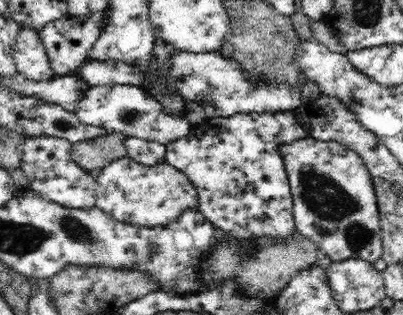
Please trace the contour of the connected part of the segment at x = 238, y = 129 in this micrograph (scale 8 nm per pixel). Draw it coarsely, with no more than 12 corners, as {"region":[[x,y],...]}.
{"region":[[294,111],[207,117],[164,144],[197,206],[252,252],[297,232],[278,147]]}

